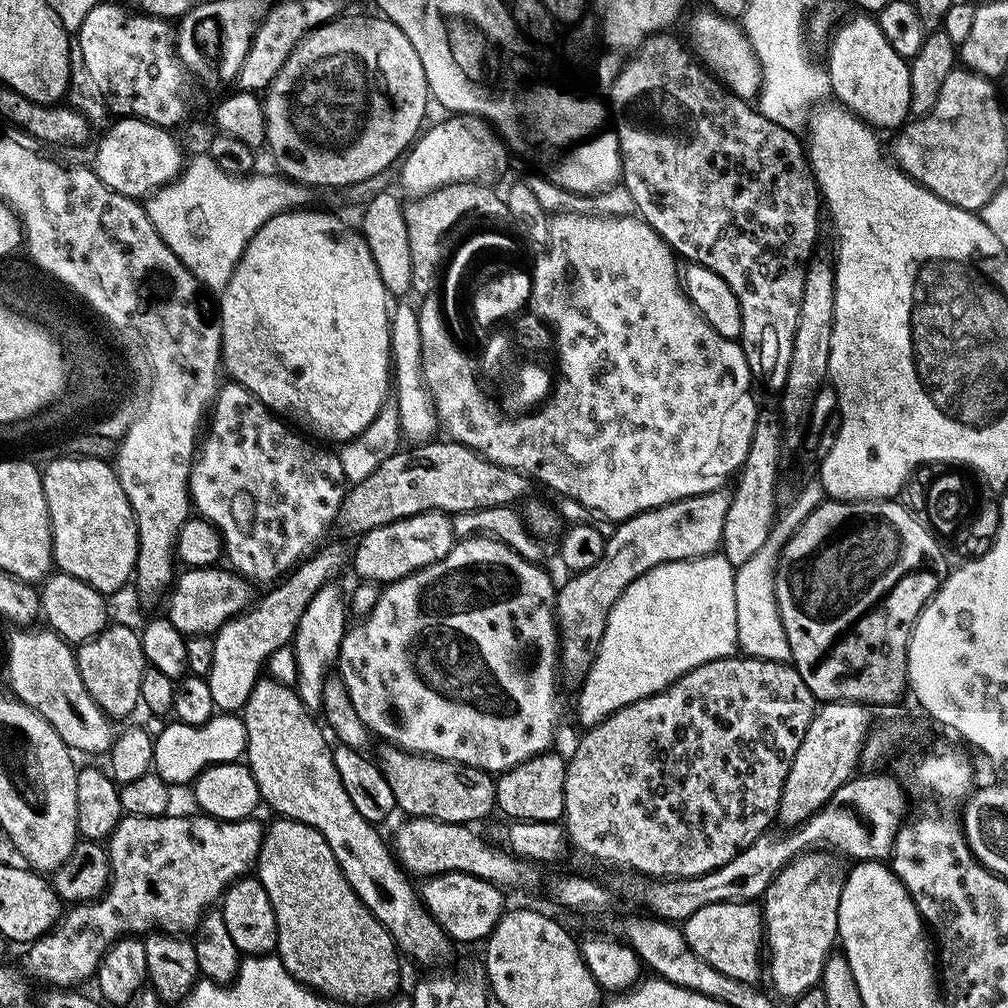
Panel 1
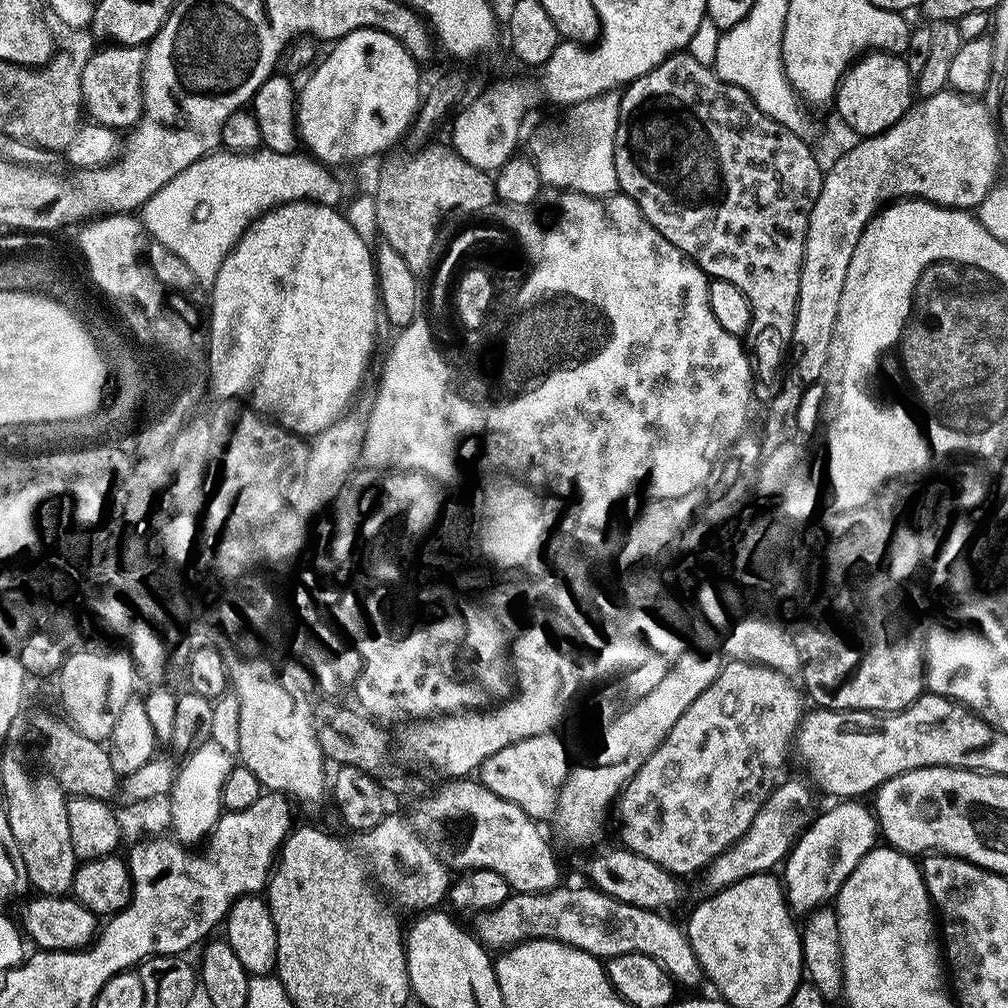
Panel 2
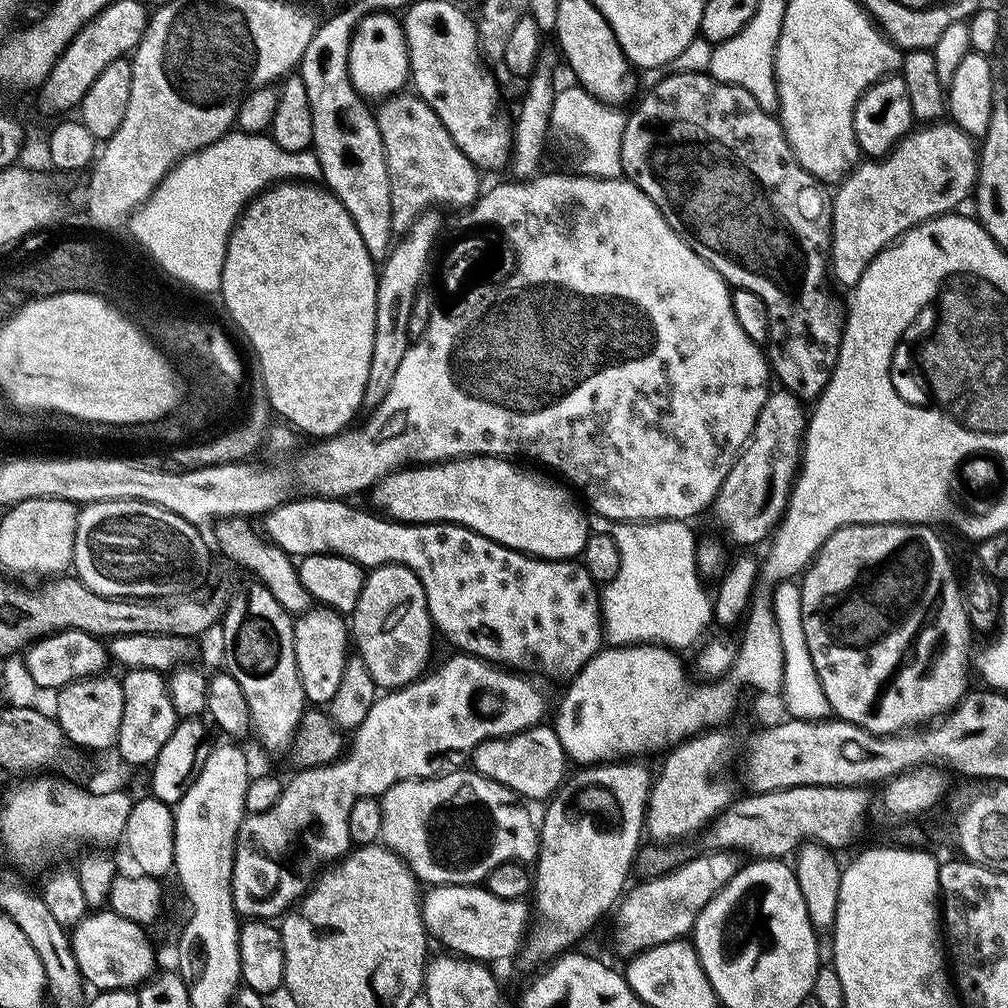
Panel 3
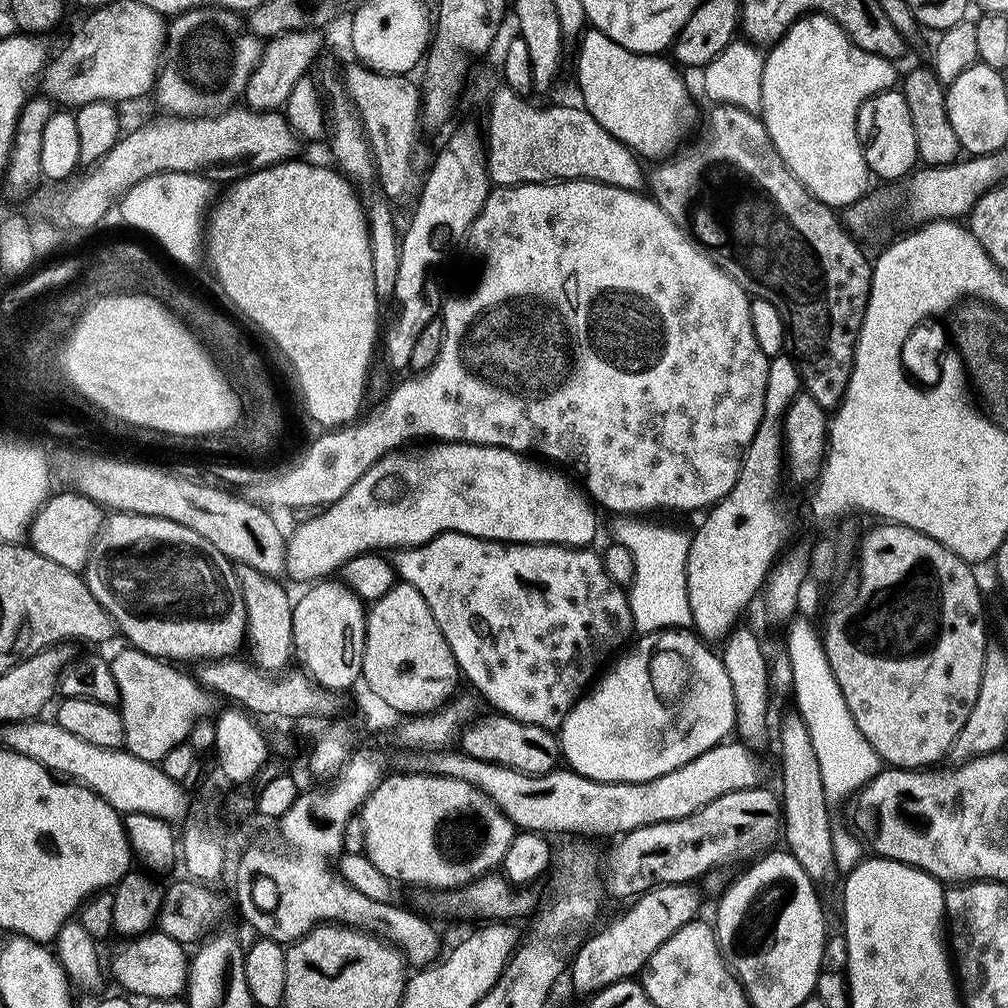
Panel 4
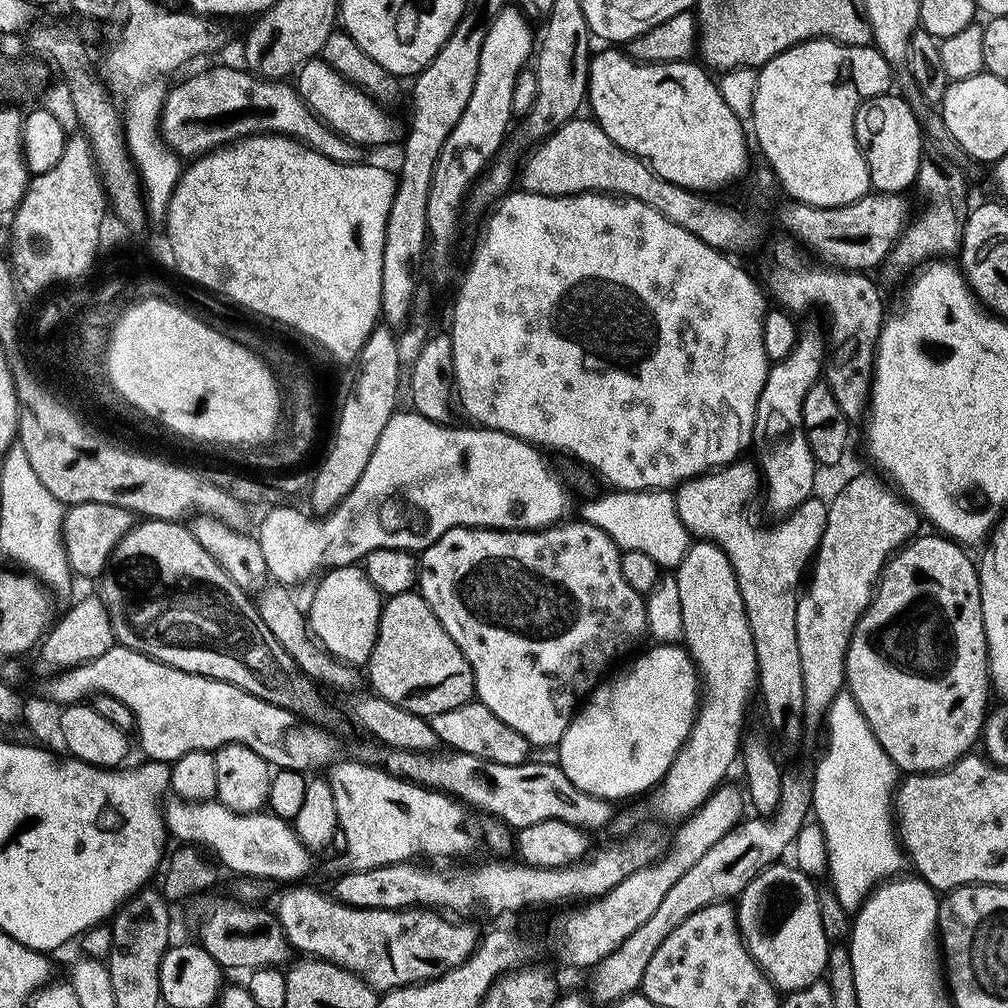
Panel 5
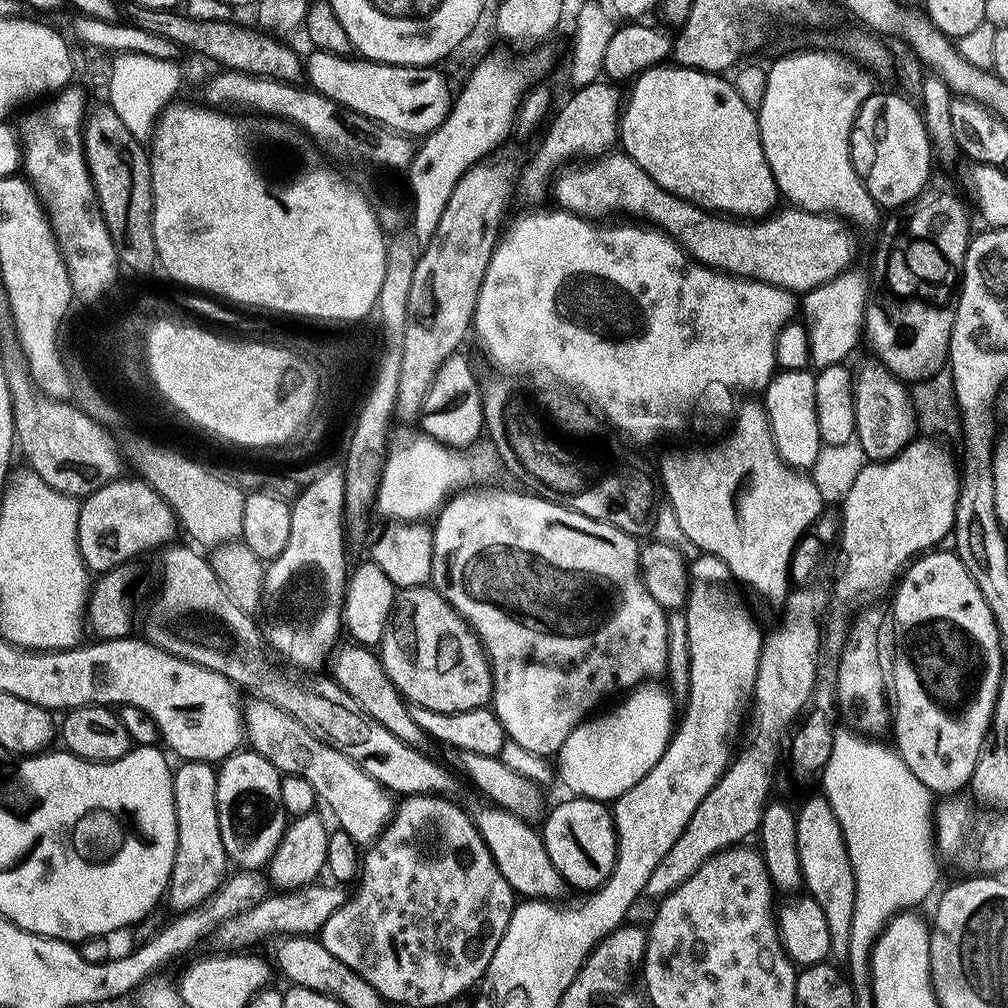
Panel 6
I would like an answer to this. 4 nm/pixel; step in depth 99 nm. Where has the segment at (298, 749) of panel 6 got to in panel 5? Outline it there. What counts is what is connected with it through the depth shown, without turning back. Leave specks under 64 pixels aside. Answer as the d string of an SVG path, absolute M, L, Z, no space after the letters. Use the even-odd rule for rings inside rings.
M337 759L327 765L326 779L333 791L334 806L337 807L337 822L339 829L346 834L346 852L352 854L356 870L381 868L387 864L403 864L415 861L425 852L428 856L468 856L481 843L482 834L472 834L470 838L462 832L460 811L465 805L459 799L433 790L422 784L405 780L385 772L383 768L363 759Z

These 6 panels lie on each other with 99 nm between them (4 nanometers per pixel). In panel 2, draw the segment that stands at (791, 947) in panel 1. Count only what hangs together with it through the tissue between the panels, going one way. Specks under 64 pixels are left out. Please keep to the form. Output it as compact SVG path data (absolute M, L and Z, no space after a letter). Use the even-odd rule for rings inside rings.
M842 800L809 823L785 857L782 883L793 913L811 913L833 901L858 862L877 845L879 827L875 813L858 800Z

